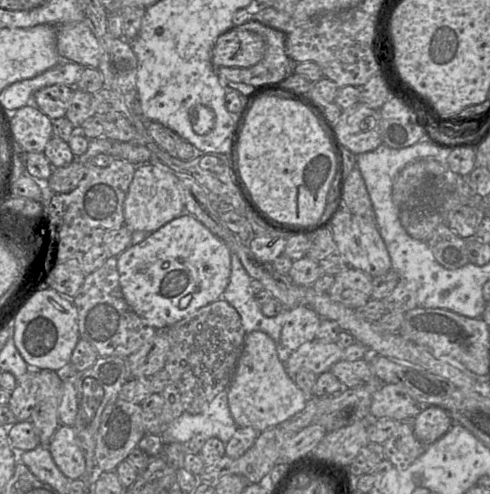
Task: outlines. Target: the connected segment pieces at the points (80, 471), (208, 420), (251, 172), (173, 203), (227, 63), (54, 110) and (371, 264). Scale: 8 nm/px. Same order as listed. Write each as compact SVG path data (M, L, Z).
M60 425L51 438L48 449L55 464L67 478L83 478L86 461L72 426Z
M225 390L218 393L201 413L190 414L185 411L171 423L165 425L161 437L164 443L186 444L195 435L202 433L218 438L226 444L237 428L238 425L228 406Z
M264 95L260 97L248 112L244 126L240 132L236 148L236 164L239 169L240 176L253 200L260 207L260 209L262 209L271 218L278 221L307 227L318 226L327 221L328 218L321 218L326 208L327 197L330 189L335 188L335 195L337 193L336 190L341 174L342 160L337 149L330 141L320 117L303 104L274 95Z
M151 163L137 165L123 205L127 227L133 231L154 232L184 212L178 177L171 171Z
M234 31L223 37L212 49L212 64L222 68L250 68L266 53L263 38L252 32Z
M51 85L44 87L33 95L33 104L51 120L65 117L74 94L74 87Z
M345 147L341 148L341 152L345 178L344 193L329 225L336 244L336 253L342 256L350 267L372 277L379 276L392 269L390 256L380 235L364 179L356 166L356 155Z

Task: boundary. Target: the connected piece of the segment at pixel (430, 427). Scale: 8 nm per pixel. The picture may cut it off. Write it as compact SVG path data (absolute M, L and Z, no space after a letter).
M427 405L410 421L415 436L425 445L440 439L453 425L450 414L437 405Z

